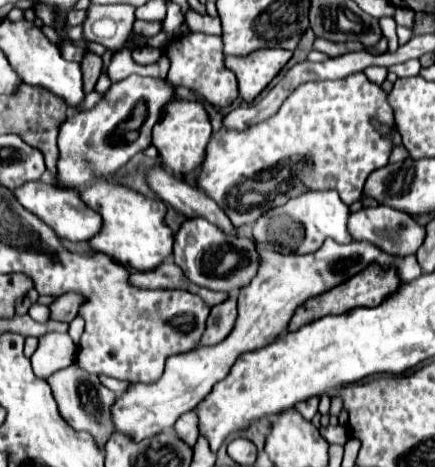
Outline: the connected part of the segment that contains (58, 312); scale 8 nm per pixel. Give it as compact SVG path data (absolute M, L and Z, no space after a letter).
M65 293L65 295L59 295L55 297L55 301L49 305L49 311L51 311L51 319L55 321L73 321L75 315L77 315L77 307L81 305L81 295L77 293Z

